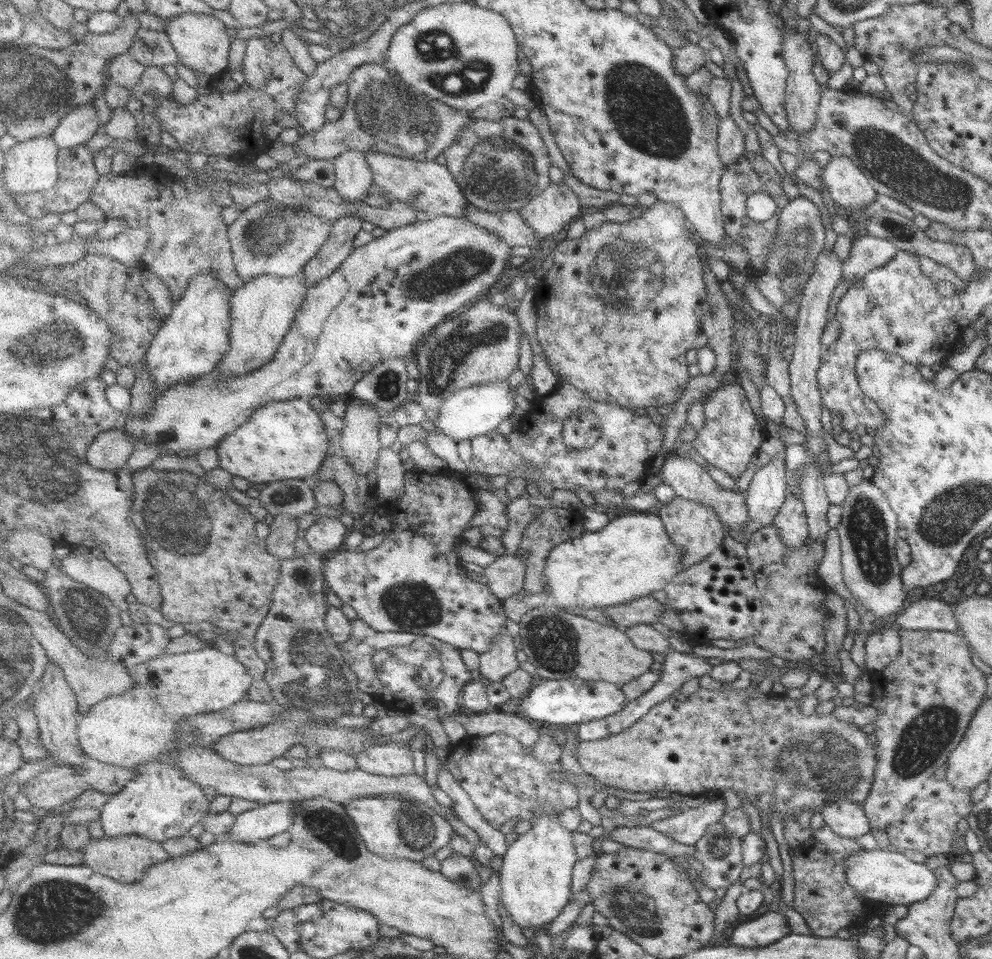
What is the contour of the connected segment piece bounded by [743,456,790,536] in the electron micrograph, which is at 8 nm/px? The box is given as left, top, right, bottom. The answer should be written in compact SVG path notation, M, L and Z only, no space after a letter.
M772 456L770 462L756 471L746 491L747 510L751 516L743 532L750 536L769 526L784 504L790 488L786 482L786 465L781 456Z

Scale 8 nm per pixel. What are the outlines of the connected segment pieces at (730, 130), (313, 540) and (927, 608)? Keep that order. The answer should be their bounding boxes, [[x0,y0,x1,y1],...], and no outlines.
[[717,116,744,169],[305,516,352,555],[893,600,962,635]]

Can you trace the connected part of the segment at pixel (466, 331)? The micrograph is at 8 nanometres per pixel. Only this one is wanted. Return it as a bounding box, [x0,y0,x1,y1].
[414,297,524,425]

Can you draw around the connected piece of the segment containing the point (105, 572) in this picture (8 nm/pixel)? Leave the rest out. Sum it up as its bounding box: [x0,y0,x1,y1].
[62,549,135,626]

